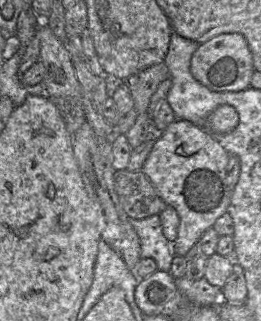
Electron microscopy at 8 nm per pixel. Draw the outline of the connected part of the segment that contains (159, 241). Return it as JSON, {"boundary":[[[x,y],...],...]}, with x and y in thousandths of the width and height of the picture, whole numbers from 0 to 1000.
{"boundary":[[[609,670],[529,685],[498,679],[498,692],[536,751],[540,804],[582,804],[605,841],[651,847],[659,810],[674,791],[663,782],[663,760],[625,729]]]}

